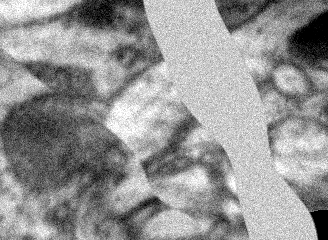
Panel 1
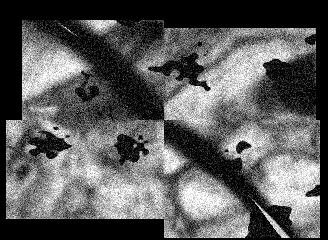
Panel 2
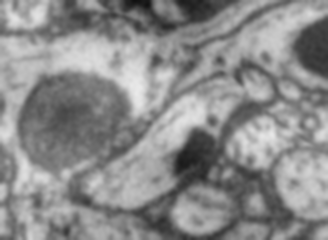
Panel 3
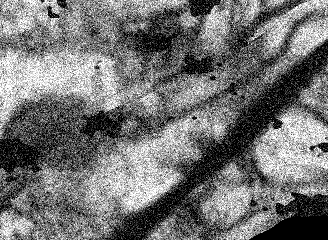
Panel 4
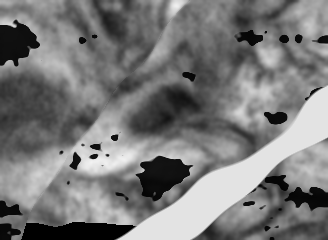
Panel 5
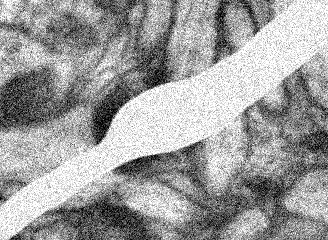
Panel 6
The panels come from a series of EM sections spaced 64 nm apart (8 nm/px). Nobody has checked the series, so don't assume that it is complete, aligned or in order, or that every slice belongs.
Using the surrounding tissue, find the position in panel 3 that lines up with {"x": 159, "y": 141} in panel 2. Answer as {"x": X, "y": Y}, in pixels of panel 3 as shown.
{"x": 137, "y": 178}

